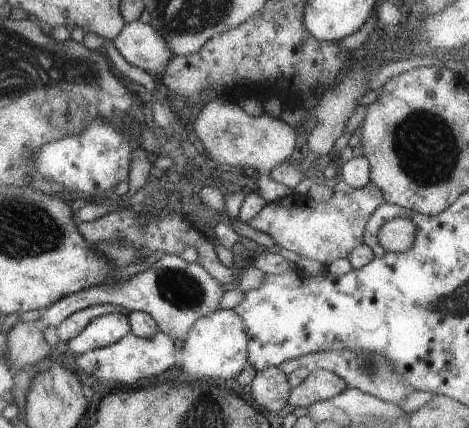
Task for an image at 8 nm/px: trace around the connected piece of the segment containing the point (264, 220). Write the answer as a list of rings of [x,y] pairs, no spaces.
[[[340,178],[332,183],[331,189],[332,196],[326,202],[310,203],[308,199],[294,195],[270,202],[262,206],[262,210],[252,220],[248,220],[247,225],[267,234],[280,248],[325,266],[333,260],[347,258],[356,246],[363,244],[366,222],[384,200],[380,190],[370,182],[354,189]]]

